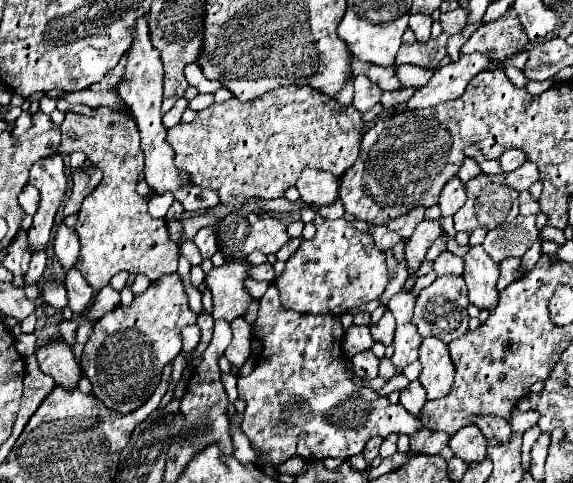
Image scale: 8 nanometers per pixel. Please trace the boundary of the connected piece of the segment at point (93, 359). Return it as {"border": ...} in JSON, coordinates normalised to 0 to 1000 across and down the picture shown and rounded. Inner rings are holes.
{"border":[[[309,565],[267,582],[253,607],[236,611],[225,636],[204,631],[180,652],[162,673],[162,689],[141,735],[141,764],[162,797],[162,818],[208,855],[225,855],[246,843],[246,834],[253,834],[253,826],[274,805],[284,760],[312,735],[316,677],[333,669],[340,669],[340,648],[326,631],[326,611]]]}

